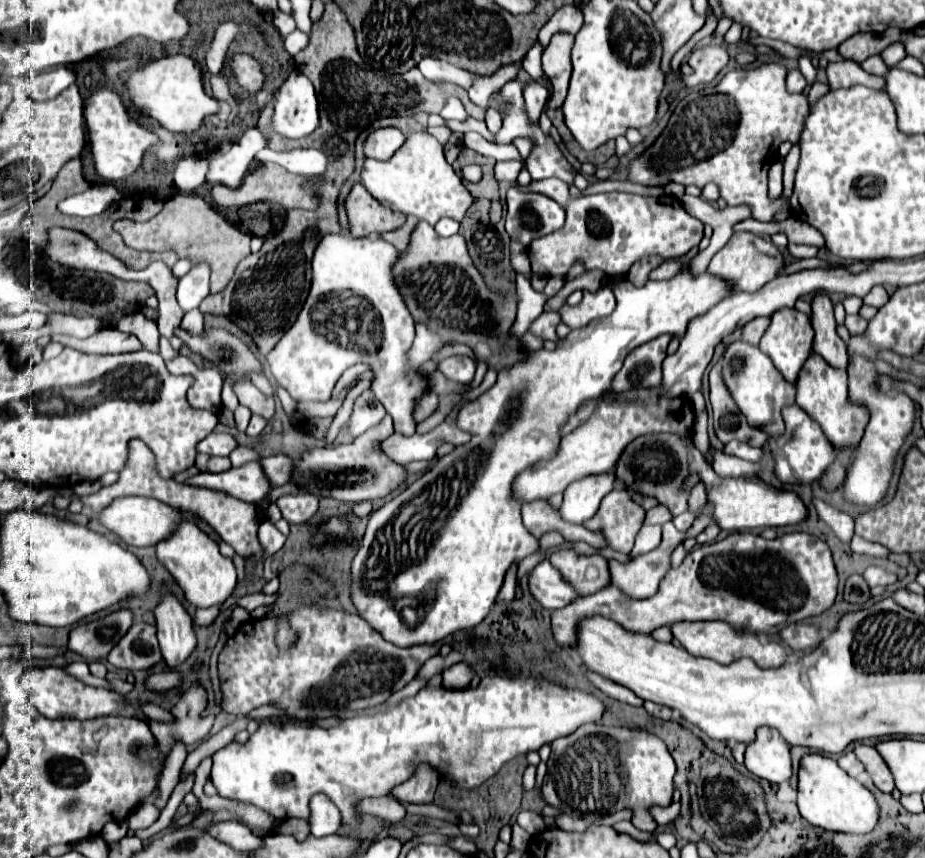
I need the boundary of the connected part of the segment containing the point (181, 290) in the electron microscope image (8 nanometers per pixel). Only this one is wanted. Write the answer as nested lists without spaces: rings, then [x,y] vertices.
[[[197,264],[193,266],[177,286],[177,300],[183,312],[199,308],[203,298],[209,294],[209,266],[207,264]]]

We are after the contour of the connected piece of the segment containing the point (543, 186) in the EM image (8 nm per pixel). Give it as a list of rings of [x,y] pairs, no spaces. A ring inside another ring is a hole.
[[[555,178],[539,180],[539,182],[533,182],[529,188],[523,188],[523,190],[541,192],[541,194],[553,198],[561,208],[567,208],[567,202],[569,202],[569,186],[563,184],[561,180],[555,180]]]

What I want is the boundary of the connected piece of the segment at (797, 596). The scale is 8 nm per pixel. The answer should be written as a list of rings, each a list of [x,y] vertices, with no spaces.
[[[733,532],[725,540],[693,548],[651,598],[635,600],[619,588],[609,586],[575,600],[575,604],[553,614],[551,634],[557,646],[575,650],[579,622],[597,614],[637,634],[651,634],[661,626],[673,626],[685,620],[723,620],[735,624],[735,628],[745,626],[755,634],[779,634],[787,624],[829,610],[835,602],[837,586],[839,578],[831,550],[819,538],[793,532],[783,538],[765,540],[757,534]]]

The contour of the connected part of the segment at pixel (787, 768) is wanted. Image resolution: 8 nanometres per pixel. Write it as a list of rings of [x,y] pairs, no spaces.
[[[759,728],[755,742],[747,746],[745,768],[771,782],[783,784],[791,778],[791,748],[783,736],[769,728]]]

